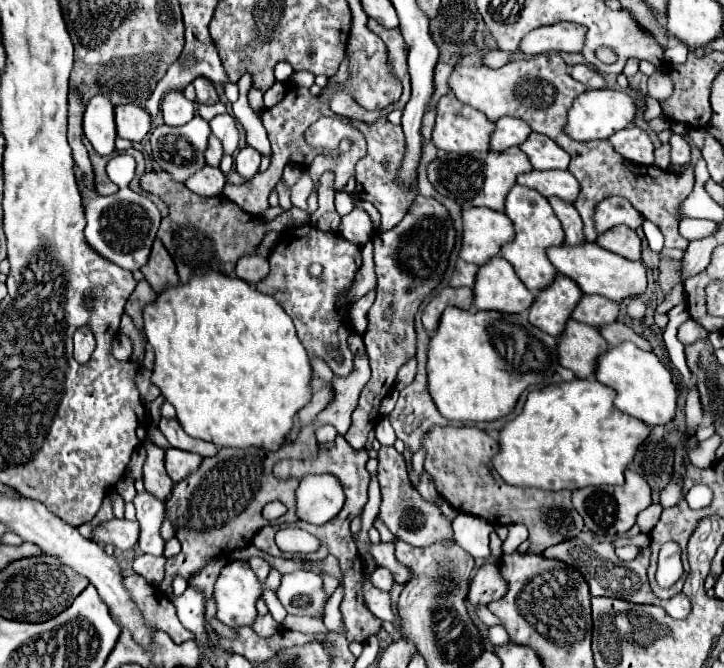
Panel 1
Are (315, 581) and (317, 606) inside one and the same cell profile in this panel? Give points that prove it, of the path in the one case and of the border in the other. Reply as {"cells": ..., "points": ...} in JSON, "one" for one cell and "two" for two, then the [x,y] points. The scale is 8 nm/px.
{"cells":"one","points":[[316,594]]}

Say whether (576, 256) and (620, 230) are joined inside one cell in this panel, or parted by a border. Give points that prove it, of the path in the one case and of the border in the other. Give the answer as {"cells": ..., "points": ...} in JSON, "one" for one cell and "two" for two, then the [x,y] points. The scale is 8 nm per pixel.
{"cells":"two","points":[[595,242],[603,249],[621,255],[621,257],[625,257],[629,261],[641,260]]}

